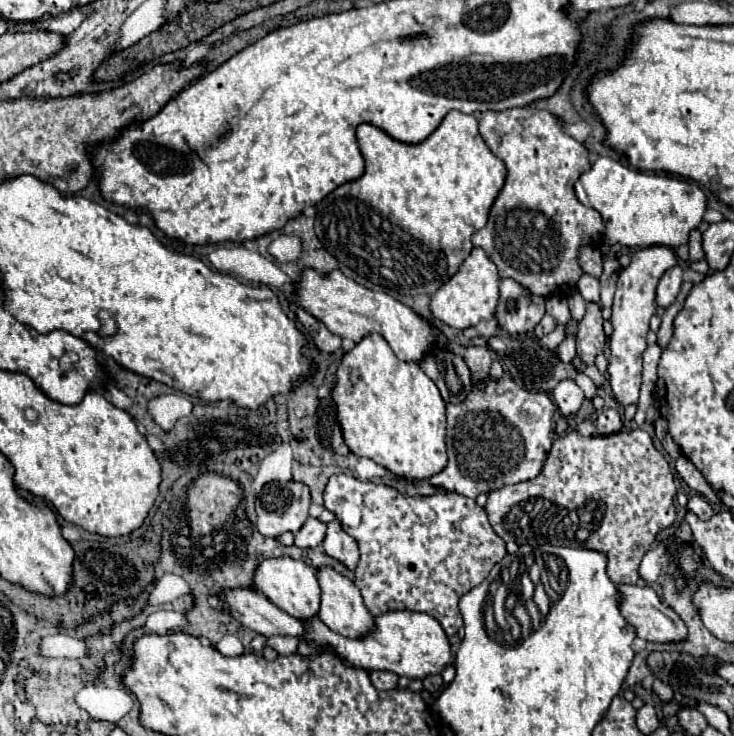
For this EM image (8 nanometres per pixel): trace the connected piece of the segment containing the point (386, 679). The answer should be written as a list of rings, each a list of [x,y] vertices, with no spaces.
[[[372,671],[370,679],[372,679],[374,687],[378,687],[380,691],[394,689],[396,683],[398,683],[398,675],[394,675],[392,671]]]

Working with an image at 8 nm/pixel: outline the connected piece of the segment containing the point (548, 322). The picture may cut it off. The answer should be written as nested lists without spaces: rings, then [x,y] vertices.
[[[546,313],[539,322],[539,324],[536,326],[534,333],[540,339],[544,335],[547,335],[548,333],[552,332],[555,329],[555,327],[556,327],[555,319]]]

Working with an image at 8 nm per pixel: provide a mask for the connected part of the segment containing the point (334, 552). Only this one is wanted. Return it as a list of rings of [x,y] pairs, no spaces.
[[[338,519],[330,521],[328,523],[328,533],[326,533],[326,539],[324,539],[324,551],[342,561],[348,569],[354,569],[356,563],[358,563],[358,557],[360,557],[360,551],[358,551],[358,543],[354,537],[350,537]]]

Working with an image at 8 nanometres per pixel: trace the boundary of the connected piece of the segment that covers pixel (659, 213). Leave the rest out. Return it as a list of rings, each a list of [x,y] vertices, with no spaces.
[[[600,157],[590,171],[582,173],[574,185],[579,201],[589,207],[594,207],[602,219],[604,219],[604,239],[608,245],[620,243],[624,247],[650,247],[650,245],[666,245],[666,247],[678,247],[688,243],[688,235],[692,229],[696,229],[702,221],[702,215],[706,211],[706,195],[698,187],[698,183],[684,181],[670,175],[656,175],[646,173],[638,169],[624,167],[622,163]]]

